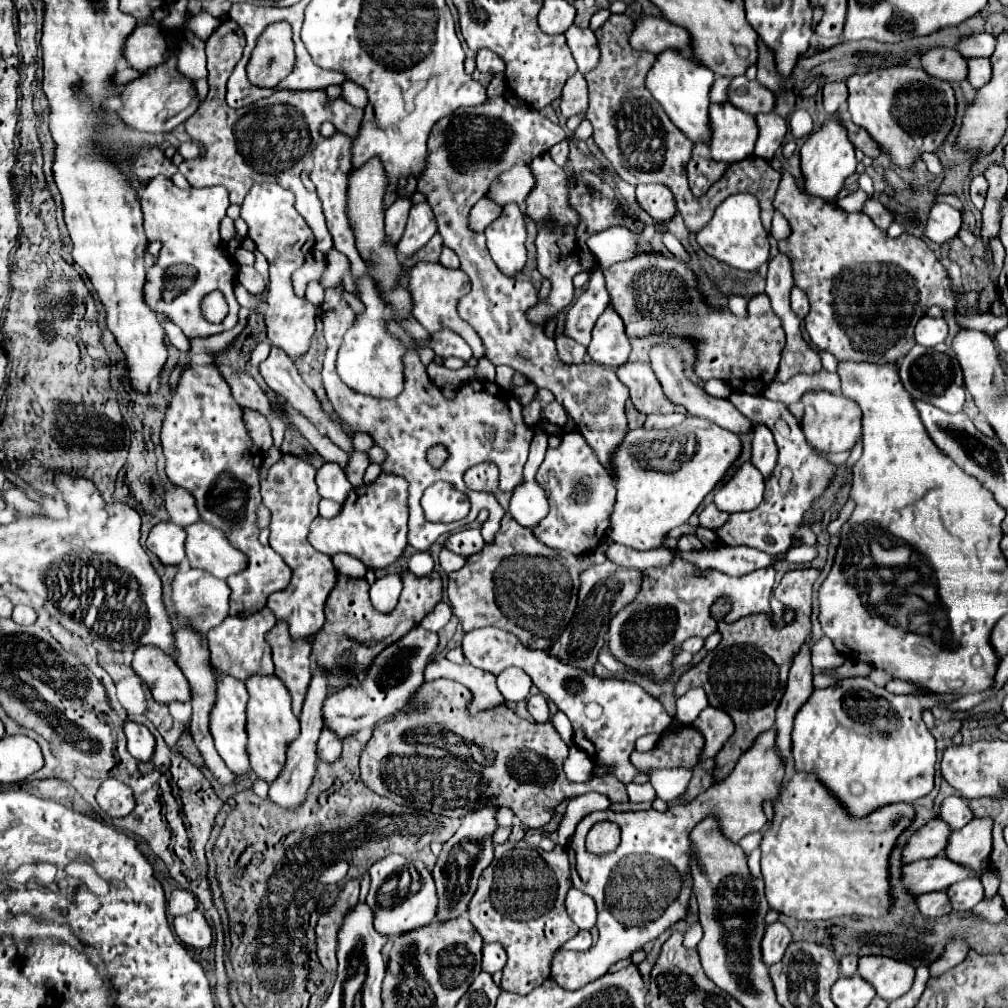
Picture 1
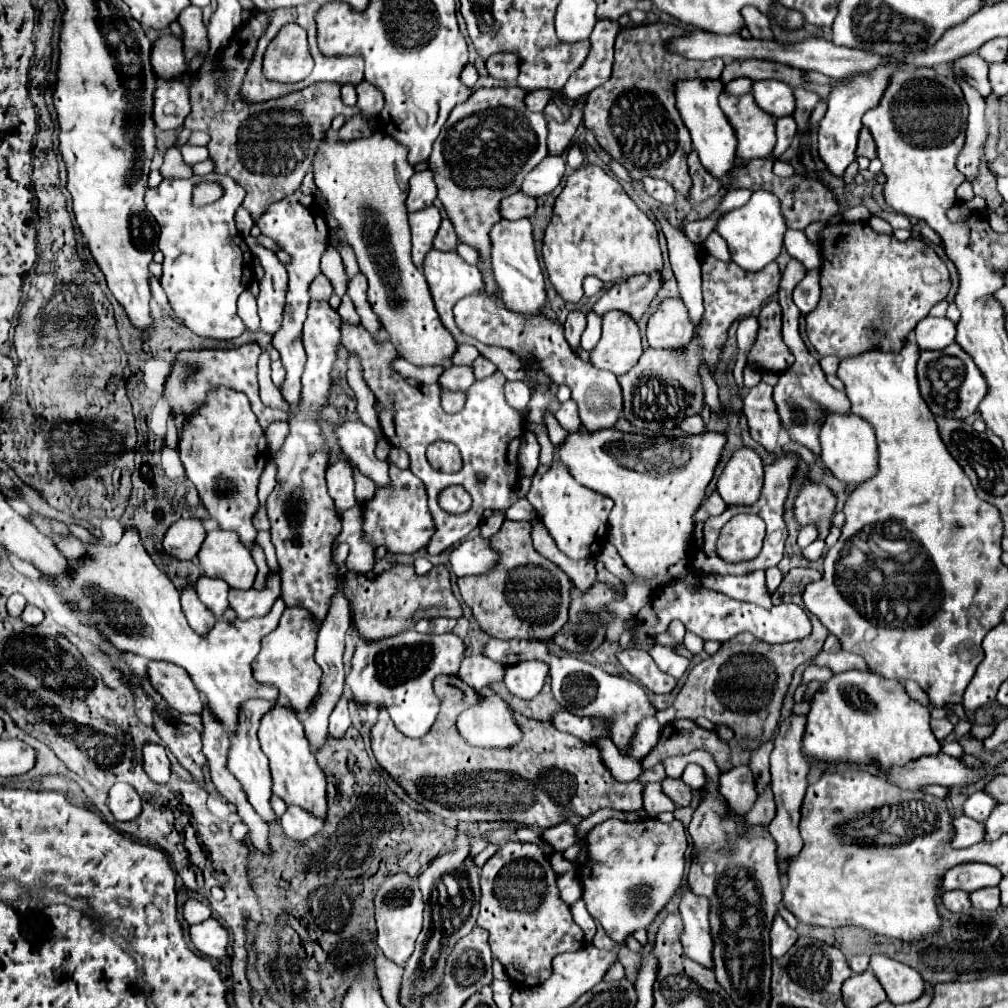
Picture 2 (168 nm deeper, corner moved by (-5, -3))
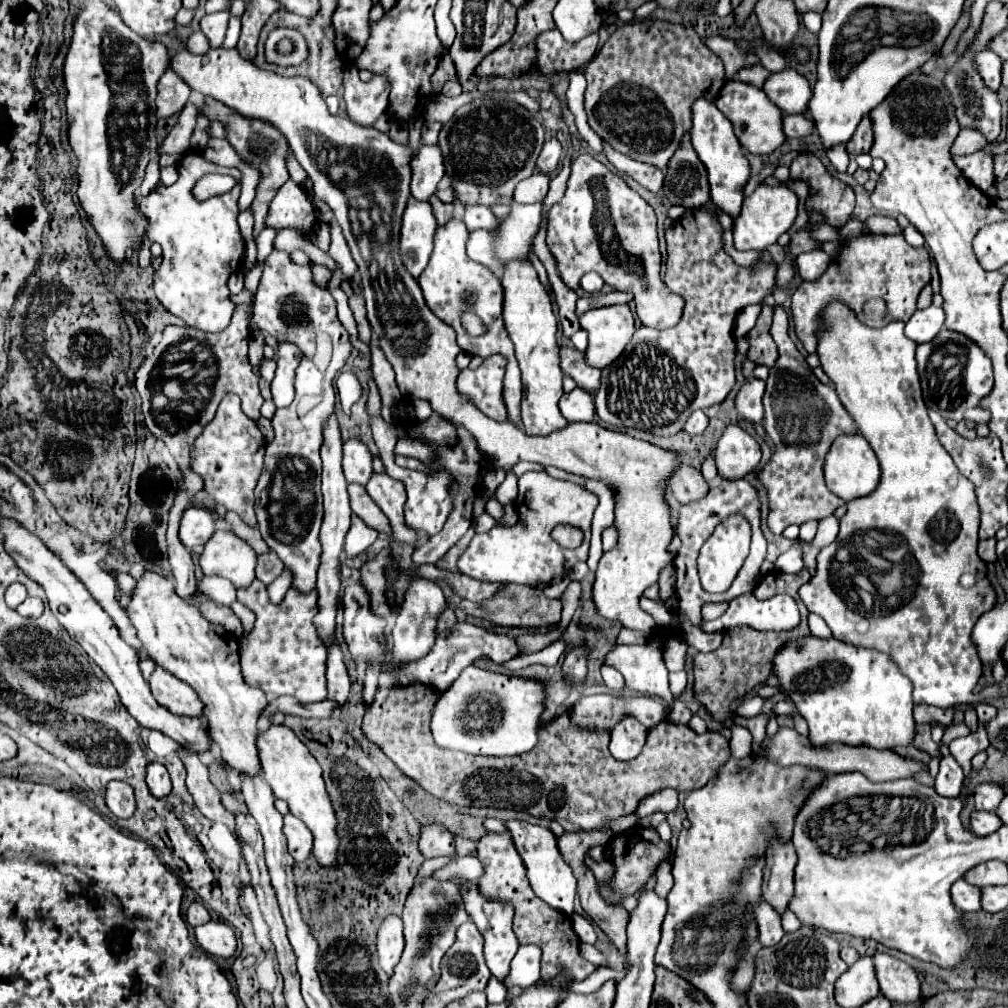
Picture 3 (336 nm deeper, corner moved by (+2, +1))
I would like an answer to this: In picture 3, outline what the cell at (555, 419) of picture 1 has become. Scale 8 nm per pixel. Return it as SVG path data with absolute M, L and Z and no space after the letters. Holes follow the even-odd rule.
M574 388L570 394L560 398L560 412L570 422L590 422L594 418L594 398Z

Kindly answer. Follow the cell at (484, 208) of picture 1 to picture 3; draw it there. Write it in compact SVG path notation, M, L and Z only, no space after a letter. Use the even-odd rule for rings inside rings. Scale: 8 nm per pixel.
M540 172L522 180L514 190L514 202L518 202L518 204L542 202L548 192L548 182L550 182L550 176L540 174Z

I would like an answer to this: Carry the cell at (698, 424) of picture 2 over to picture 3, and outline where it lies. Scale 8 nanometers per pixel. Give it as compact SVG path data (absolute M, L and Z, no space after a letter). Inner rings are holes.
M696 410L692 412L690 418L686 420L684 430L686 430L688 434L702 434L702 432L706 430L706 426L708 426L708 416L706 416L702 410Z

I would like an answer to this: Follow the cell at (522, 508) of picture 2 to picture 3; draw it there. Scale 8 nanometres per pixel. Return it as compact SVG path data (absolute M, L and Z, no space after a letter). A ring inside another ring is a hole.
M487 512L474 519L474 529L476 533L484 533L496 525L496 520Z

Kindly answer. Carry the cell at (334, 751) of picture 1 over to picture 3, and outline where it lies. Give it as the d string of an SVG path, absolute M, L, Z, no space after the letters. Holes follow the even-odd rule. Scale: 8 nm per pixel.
M334 644L334 648L330 648L328 652L328 662L326 662L326 680L328 680L328 696L326 700L334 700L338 706L342 706L348 698L348 690L350 690L350 676L346 672L344 660L342 660L342 652L338 648L338 644Z

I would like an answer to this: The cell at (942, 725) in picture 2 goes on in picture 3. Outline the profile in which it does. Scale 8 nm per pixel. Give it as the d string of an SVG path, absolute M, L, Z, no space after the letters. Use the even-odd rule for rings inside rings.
M928 722L918 724L918 726L916 726L914 746L920 748L920 750L926 750L930 756L938 756L938 744L932 740L930 730L932 730L932 724L928 724Z

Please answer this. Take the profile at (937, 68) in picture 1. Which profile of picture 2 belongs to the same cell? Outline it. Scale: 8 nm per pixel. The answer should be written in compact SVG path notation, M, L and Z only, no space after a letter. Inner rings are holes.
M977 52L969 54L969 56L963 56L961 60L955 62L955 72L965 76L965 80L975 88L979 90L981 96L989 96L993 90L991 90L991 84L989 84L989 64L985 60L981 60L981 56Z

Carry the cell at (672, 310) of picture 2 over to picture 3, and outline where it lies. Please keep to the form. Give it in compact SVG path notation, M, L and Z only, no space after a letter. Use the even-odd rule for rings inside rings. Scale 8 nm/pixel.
M580 154L572 160L572 174L568 180L568 188L564 198L552 206L548 212L548 236L546 244L556 260L556 268L560 272L562 282L578 290L580 278L586 272L598 272L608 286L622 292L632 292L636 302L636 314L644 326L664 330L672 328L682 318L682 296L670 292L666 284L660 280L660 252L658 252L658 236L656 236L656 216L650 204L646 204L634 190L626 186L626 182L614 174L608 166L598 162L590 154Z

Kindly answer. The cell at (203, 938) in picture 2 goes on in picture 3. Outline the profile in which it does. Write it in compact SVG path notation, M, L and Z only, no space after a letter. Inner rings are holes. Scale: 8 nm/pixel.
M210 920L194 930L196 940L202 950L206 950L210 956L230 958L236 950L236 936L234 930L218 920Z

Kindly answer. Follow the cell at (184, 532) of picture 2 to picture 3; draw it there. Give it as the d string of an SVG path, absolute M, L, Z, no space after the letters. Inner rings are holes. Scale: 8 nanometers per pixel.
M190 506L180 522L180 542L188 548L194 550L196 546L204 546L208 536L214 534L214 516L200 506Z

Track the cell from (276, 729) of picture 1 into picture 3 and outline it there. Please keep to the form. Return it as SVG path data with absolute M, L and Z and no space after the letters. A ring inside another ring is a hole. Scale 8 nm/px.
M274 722L270 724L268 730L262 730L256 746L258 746L258 756L264 770L264 778L272 786L274 796L288 802L290 812L310 828L310 832L314 834L312 852L318 858L318 862L326 868L336 868L336 848L338 848L338 836L334 832L336 818L334 818L328 792L324 788L320 764L310 754L310 750L298 740L294 730L284 724Z

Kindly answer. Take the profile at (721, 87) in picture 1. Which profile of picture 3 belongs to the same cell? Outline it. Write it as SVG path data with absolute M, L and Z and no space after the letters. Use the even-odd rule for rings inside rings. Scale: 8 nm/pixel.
M752 66L752 68L740 70L736 78L738 78L740 82L746 82L746 84L752 84L752 86L762 88L762 84L764 84L764 80L766 80L768 74L770 74L770 72L768 72L766 68L762 68L762 66Z

